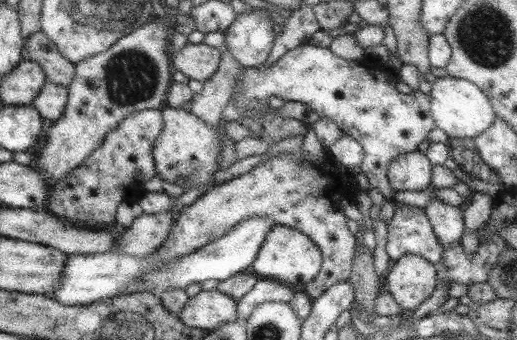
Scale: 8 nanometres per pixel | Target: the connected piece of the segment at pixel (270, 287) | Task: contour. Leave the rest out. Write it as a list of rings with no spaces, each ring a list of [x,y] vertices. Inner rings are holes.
[[[267,279],[258,282],[239,300],[237,317],[248,318],[254,308],[263,302],[290,302],[295,292],[288,285]]]

